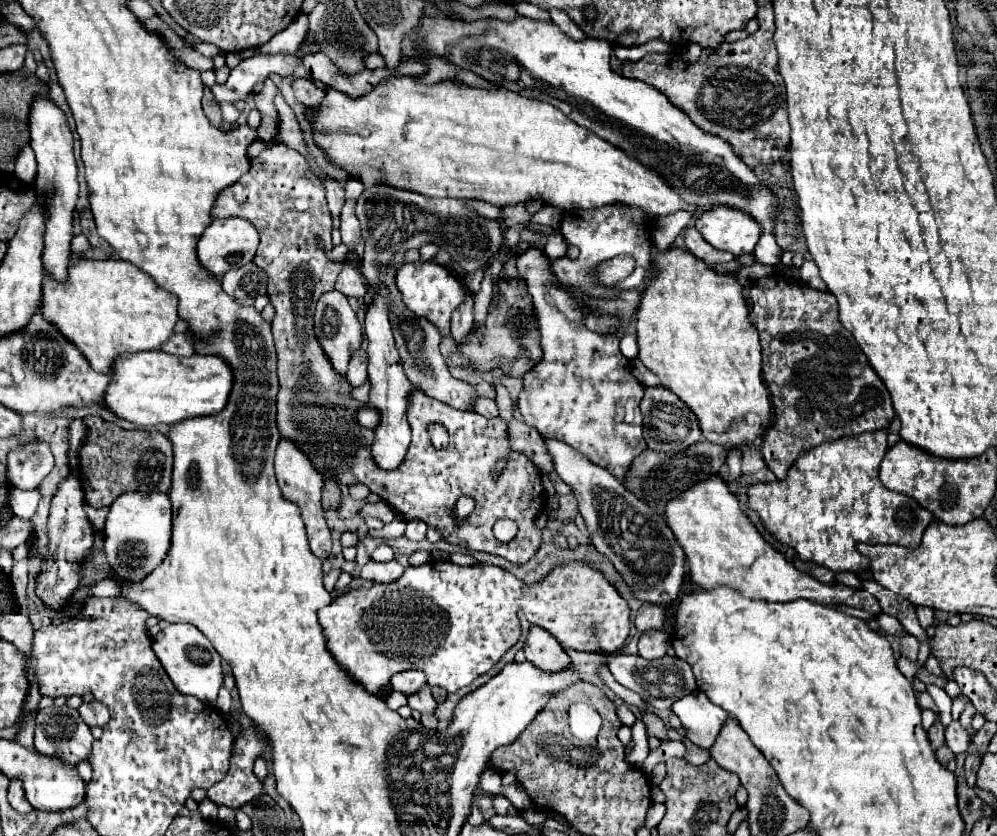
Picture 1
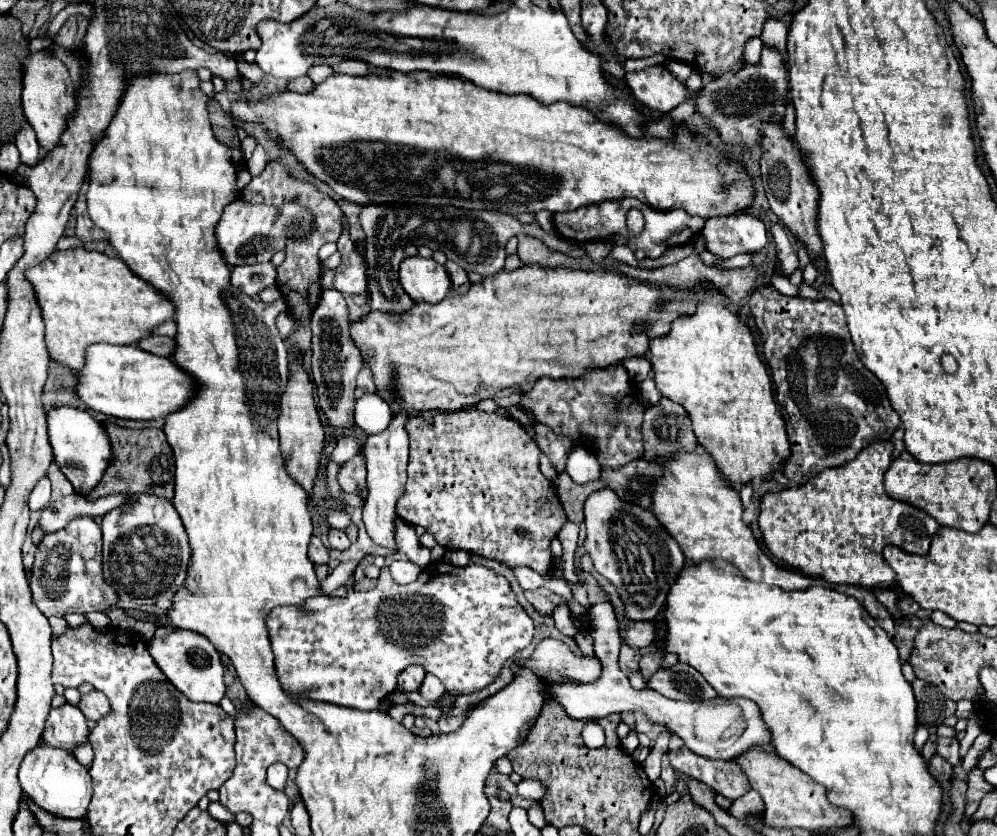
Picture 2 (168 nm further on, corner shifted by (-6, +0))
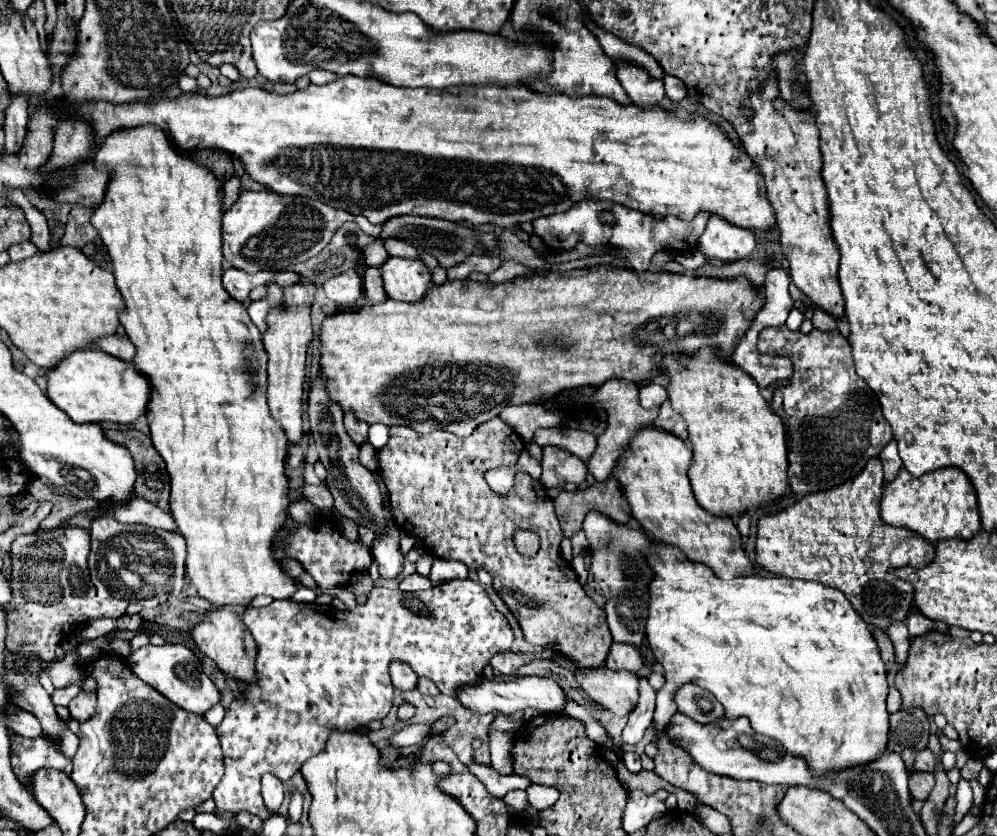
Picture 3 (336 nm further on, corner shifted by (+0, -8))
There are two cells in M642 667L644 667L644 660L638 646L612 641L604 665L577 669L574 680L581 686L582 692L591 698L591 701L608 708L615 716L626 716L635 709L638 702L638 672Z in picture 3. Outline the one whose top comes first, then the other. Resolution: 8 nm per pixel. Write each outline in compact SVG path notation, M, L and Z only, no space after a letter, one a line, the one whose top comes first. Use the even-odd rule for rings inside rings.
M612 641L604 665L613 670L638 673L644 667L644 660L638 646Z
M605 665L581 668L574 673L574 680L591 701L608 708L615 716L626 716L635 709L638 691L638 673L613 670Z

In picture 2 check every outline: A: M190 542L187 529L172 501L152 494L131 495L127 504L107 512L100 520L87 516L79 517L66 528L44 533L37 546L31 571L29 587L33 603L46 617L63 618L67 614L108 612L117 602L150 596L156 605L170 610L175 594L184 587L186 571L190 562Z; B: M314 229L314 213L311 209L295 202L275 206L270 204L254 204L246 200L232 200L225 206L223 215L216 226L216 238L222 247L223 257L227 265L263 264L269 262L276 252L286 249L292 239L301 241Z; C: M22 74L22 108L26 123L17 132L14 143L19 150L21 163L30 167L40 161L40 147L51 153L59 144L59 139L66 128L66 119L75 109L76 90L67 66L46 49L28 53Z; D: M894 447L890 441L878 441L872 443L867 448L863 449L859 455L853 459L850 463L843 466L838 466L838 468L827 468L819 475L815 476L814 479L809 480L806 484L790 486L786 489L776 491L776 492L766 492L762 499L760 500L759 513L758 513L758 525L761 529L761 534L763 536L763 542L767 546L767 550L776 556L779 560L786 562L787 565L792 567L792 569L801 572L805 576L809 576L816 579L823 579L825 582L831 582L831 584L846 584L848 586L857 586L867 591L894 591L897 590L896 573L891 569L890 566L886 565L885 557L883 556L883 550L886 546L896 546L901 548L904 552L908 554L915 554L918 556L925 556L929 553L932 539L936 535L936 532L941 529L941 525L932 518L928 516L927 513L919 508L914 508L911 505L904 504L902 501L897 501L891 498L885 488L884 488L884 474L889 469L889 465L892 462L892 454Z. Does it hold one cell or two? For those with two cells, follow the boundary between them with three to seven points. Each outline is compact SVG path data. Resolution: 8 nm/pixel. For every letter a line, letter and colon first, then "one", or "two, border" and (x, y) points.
A: two, border (99, 520), (103, 579), (120, 599)
B: one
C: two, border (26, 123), (32, 128), (39, 147)
D: one

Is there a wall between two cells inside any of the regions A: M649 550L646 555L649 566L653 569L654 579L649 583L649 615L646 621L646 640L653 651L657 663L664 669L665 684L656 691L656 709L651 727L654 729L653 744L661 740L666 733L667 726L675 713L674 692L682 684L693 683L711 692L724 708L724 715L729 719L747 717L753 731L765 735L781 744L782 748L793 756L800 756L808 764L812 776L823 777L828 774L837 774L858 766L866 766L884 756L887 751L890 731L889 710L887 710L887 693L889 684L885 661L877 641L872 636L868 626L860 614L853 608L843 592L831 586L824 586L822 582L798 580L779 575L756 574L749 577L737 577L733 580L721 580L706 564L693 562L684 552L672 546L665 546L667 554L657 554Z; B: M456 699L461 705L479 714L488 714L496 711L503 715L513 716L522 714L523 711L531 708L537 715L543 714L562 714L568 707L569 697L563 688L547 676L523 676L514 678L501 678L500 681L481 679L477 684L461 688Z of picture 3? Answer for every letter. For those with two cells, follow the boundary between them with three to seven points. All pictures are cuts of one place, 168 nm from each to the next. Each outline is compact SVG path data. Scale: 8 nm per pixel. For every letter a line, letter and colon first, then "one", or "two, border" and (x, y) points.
A: one
B: one

